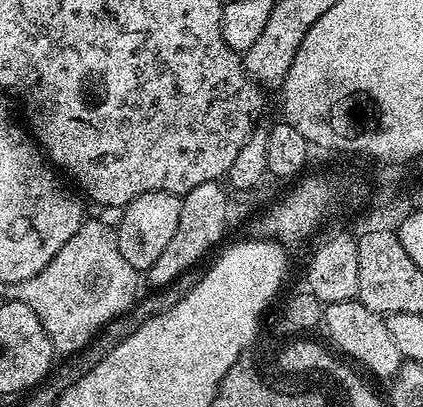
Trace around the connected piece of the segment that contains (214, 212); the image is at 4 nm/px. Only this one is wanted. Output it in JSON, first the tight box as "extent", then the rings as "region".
{"extent":[144,182,230,289],"region":[[[221,182],[205,183],[196,185],[196,189],[189,191],[187,195],[181,196],[180,221],[176,225],[176,234],[172,236],[172,241],[164,248],[164,253],[160,253],[157,261],[150,266],[150,270],[145,272],[144,279],[151,283],[151,288],[161,289],[169,287],[176,282],[185,271],[194,271],[197,263],[217,245],[222,239],[222,234],[226,231],[226,218],[230,215],[230,203],[226,200],[227,188]]]}

